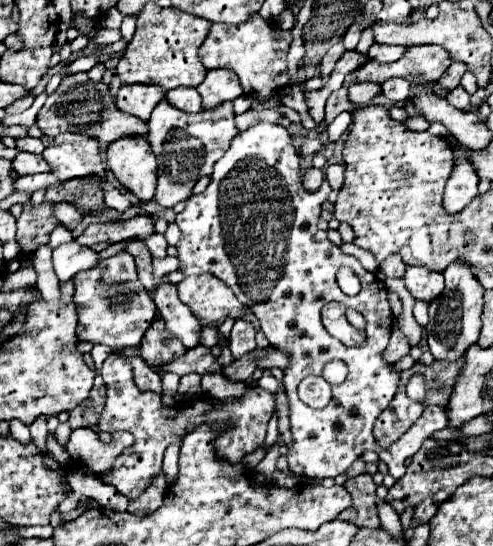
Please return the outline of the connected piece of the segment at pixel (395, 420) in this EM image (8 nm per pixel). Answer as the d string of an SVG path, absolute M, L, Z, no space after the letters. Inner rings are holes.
M416 362L410 370L404 370L402 372L402 378L400 378L400 388L398 388L398 394L396 398L392 400L390 404L390 410L384 410L374 426L374 436L378 440L380 446L390 446L392 442L396 442L418 418L420 418L420 408L422 404L420 402L412 402L408 396L406 396L406 378L410 378L414 372L420 372L420 364Z

